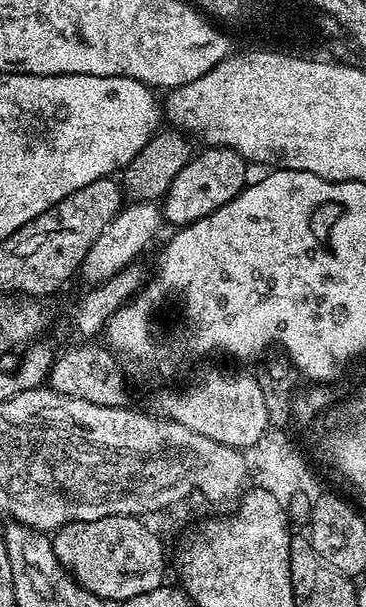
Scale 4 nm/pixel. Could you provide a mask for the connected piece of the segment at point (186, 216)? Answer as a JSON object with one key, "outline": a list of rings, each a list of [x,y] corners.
{"outline":[[[213,146],[202,151],[200,155],[194,155],[180,170],[163,198],[162,214],[169,224],[175,224],[174,227],[189,225],[215,210],[222,209],[226,203],[233,201],[235,195],[242,193],[248,183],[247,160],[234,149]]]}

